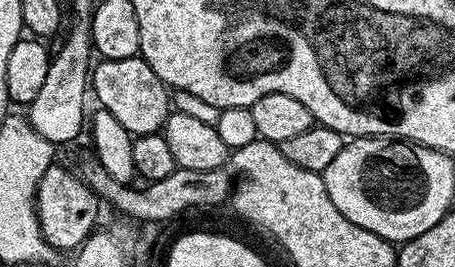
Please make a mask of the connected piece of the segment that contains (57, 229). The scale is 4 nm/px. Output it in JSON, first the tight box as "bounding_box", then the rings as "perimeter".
{"bounding_box":[35,166,99,250],"perimeter":[[[54,166],[40,173],[35,184],[35,215],[41,224],[41,234],[52,248],[76,250],[98,227],[99,201],[92,190],[68,167]]]}

